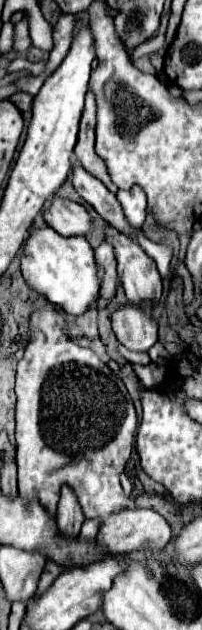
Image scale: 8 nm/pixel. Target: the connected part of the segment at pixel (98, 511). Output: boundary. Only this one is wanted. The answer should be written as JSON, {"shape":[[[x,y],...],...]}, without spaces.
{"shape":[[[49,302],[37,306],[29,320],[29,342],[23,358],[17,364],[17,486],[25,504],[39,502],[49,516],[57,516],[57,502],[61,486],[69,486],[85,518],[107,518],[127,508],[127,494],[119,484],[121,466],[127,464],[135,432],[137,414],[133,402],[125,390],[125,384],[101,362],[101,358],[89,348],[79,348],[67,334],[67,322],[63,314]]]}

